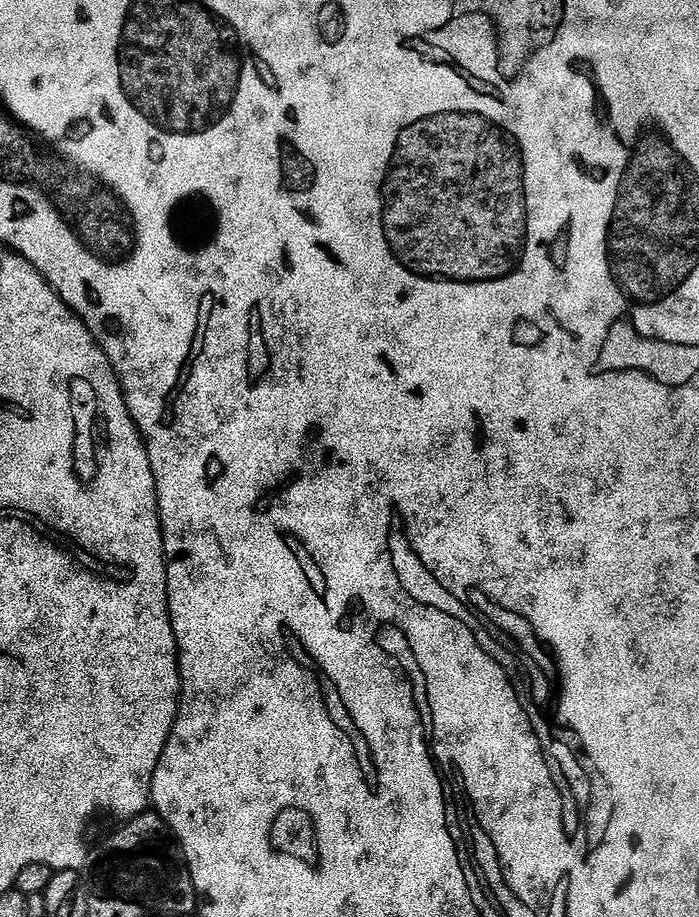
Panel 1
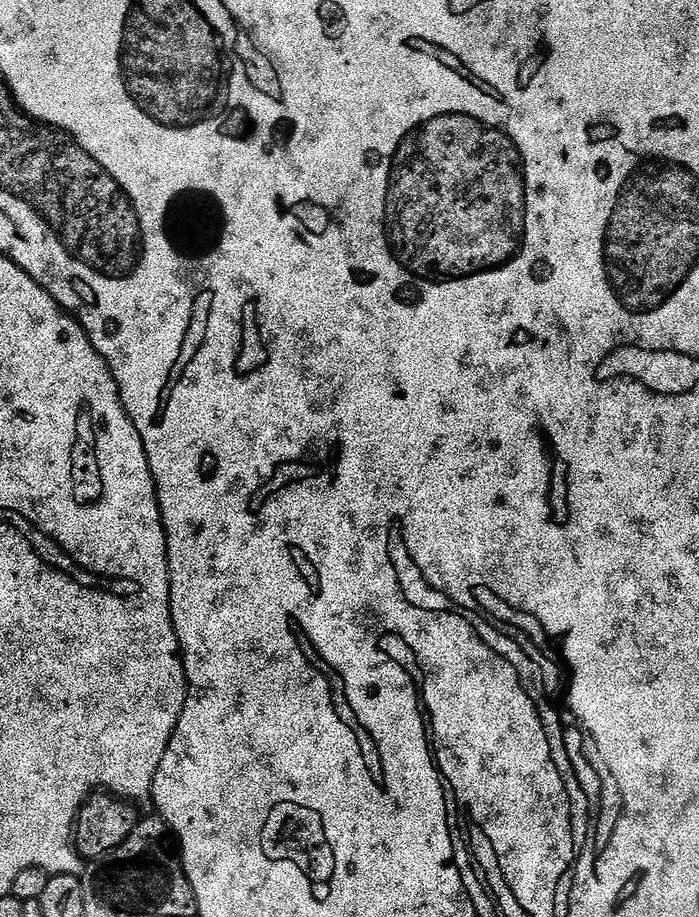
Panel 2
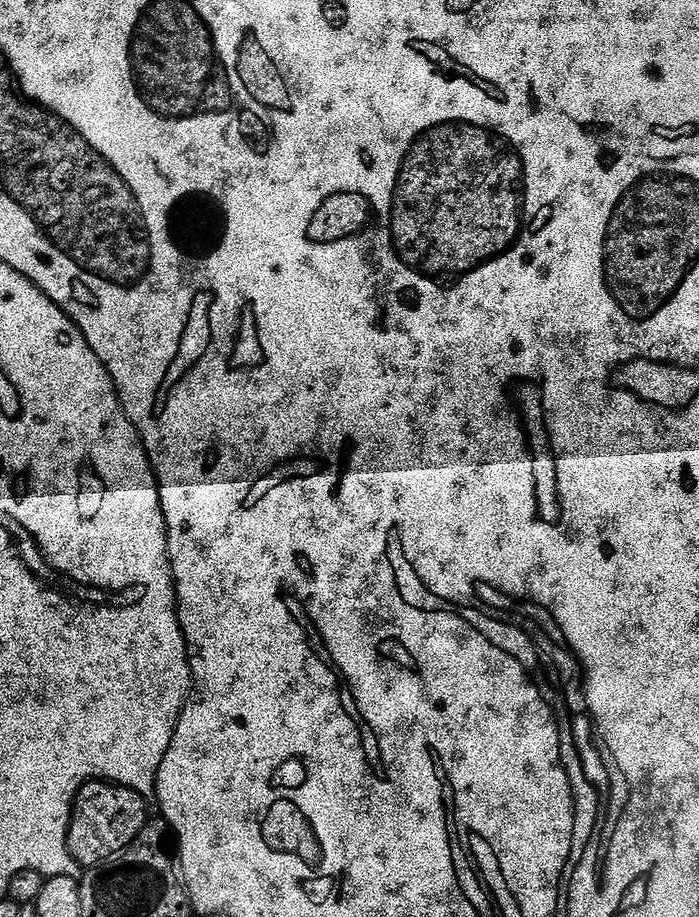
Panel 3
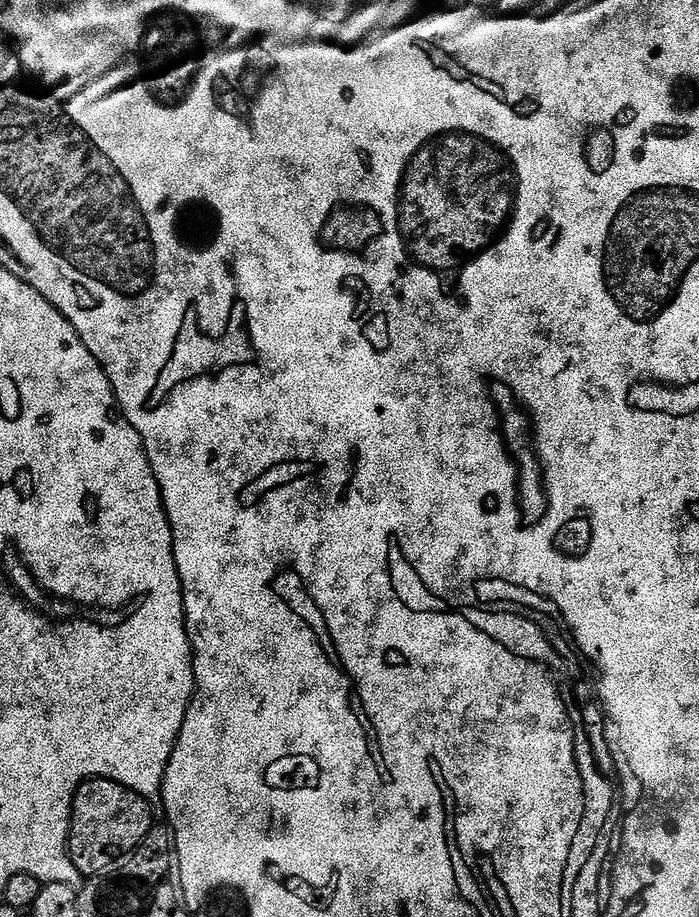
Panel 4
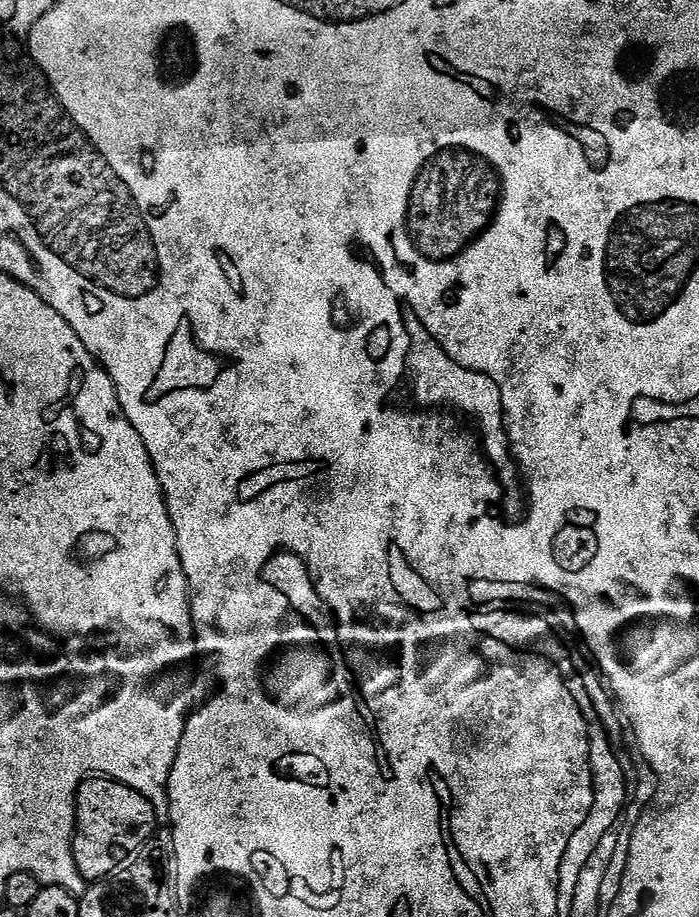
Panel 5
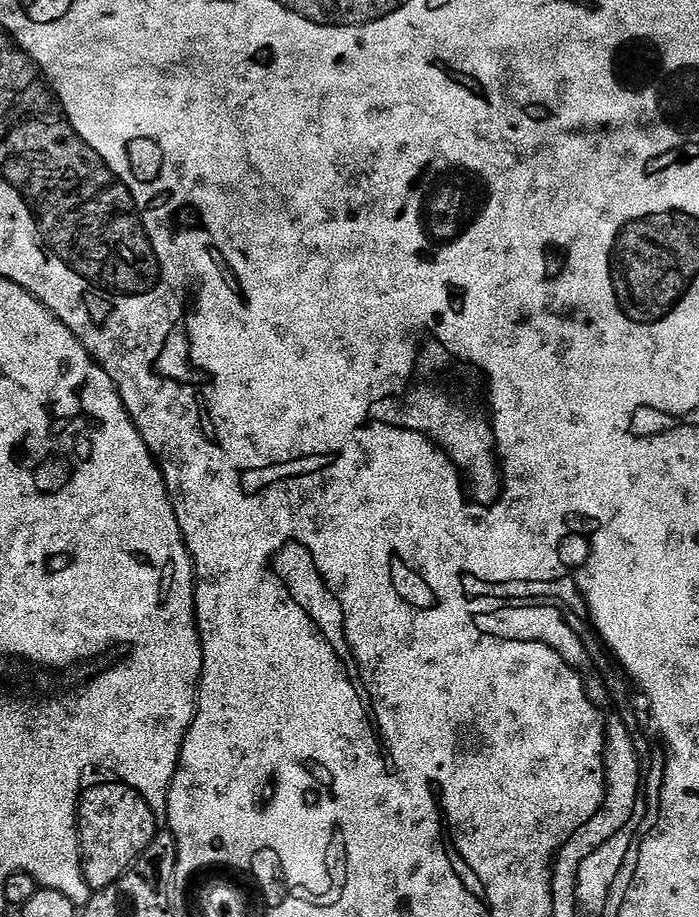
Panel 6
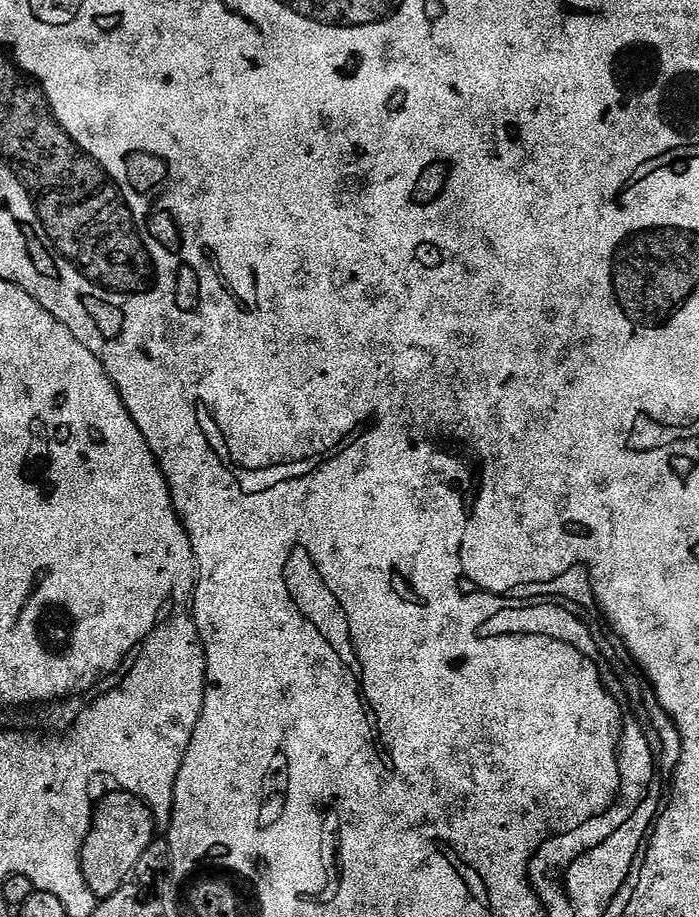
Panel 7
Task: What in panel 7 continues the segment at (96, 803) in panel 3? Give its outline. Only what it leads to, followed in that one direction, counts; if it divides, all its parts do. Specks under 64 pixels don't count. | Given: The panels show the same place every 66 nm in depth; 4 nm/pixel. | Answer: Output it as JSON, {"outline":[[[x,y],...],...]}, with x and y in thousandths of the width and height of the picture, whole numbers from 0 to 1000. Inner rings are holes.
{"outline":[[[165,863],[139,874],[130,907],[114,932],[119,956],[139,983],[160,978],[190,956],[203,931],[213,926],[226,909],[219,885],[206,875],[185,864]]]}

